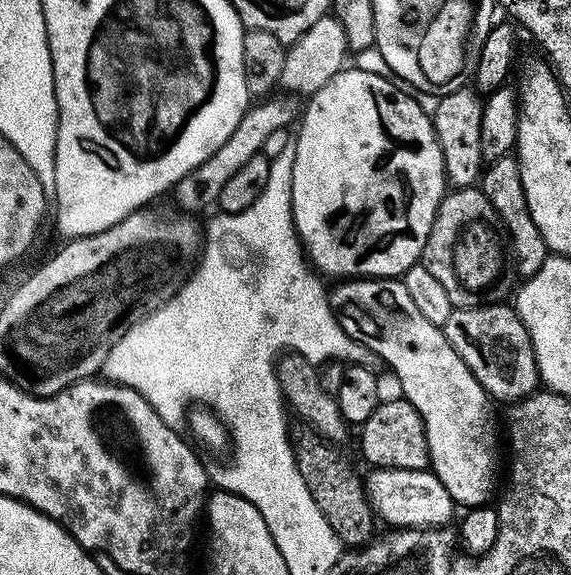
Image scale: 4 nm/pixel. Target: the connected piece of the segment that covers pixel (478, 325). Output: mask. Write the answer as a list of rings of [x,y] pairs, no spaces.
[[[506,302],[497,304],[482,304],[478,308],[455,308],[452,314],[448,314],[448,322],[444,331],[452,350],[460,354],[464,366],[472,370],[472,374],[480,382],[482,389],[486,391],[487,397],[505,402],[517,402],[526,396],[532,396],[539,391],[540,380],[538,375],[538,363],[532,346],[532,340],[524,322],[518,317],[517,311],[510,308]]]

